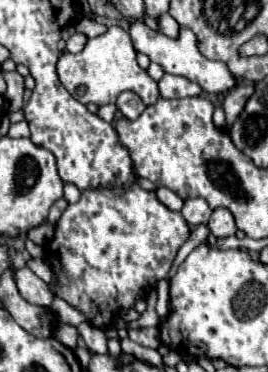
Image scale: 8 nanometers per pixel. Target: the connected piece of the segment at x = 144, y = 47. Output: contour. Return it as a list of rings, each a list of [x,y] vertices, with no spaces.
[[[137,20],[137,22],[133,22],[129,34],[131,34],[131,40],[133,40],[133,48],[135,48],[137,52],[147,54],[147,56],[151,58],[151,62],[157,62],[157,64],[163,68],[163,72],[167,72],[167,74],[177,74],[177,76],[183,76],[183,78],[187,78],[187,80],[191,80],[191,82],[197,82],[205,92],[223,94],[223,92],[229,92],[229,90],[235,86],[235,82],[237,82],[237,78],[231,74],[231,70],[227,68],[225,62],[207,60],[207,58],[199,52],[195,34],[193,34],[189,28],[185,28],[185,26],[179,28],[179,36],[177,36],[177,40],[175,40],[175,38],[167,38],[165,34],[161,34],[161,32],[157,32],[157,30],[151,30],[149,26],[145,26],[143,22]]]

